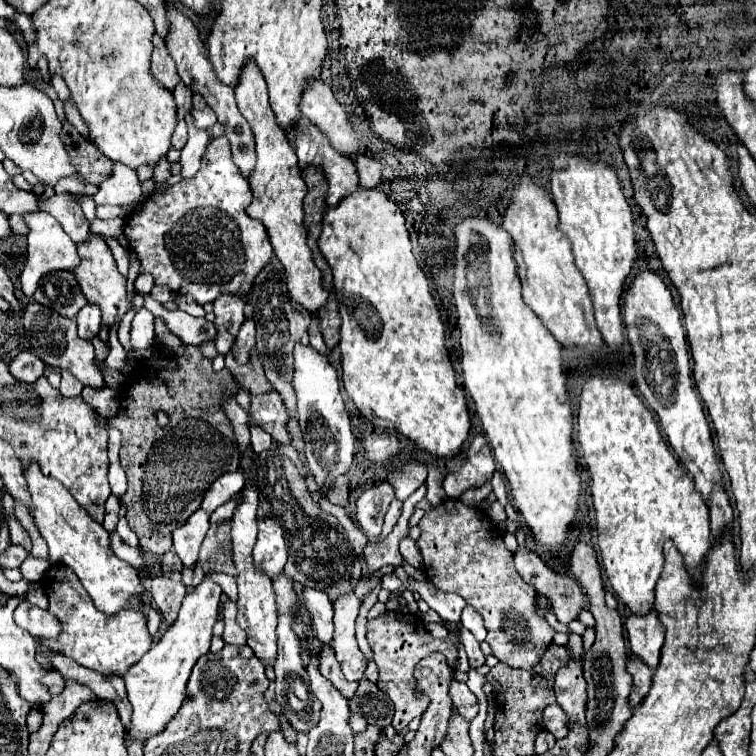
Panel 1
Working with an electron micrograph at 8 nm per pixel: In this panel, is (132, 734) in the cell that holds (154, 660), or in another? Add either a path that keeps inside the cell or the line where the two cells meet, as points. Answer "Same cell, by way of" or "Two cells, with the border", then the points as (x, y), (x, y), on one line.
Same cell, by way of (159, 711)

